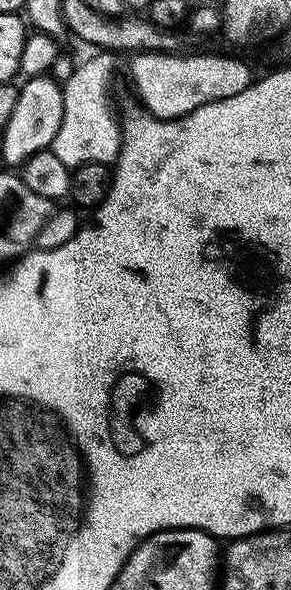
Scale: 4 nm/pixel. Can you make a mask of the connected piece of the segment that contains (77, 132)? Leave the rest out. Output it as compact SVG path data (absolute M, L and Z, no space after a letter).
M97 50L89 59L80 59L77 62L70 81L62 85L64 96L62 97L62 125L58 125L58 133L54 137L50 150L54 157L62 160L62 165L70 169L90 165L91 163L115 164L116 158L120 156L120 124L118 111L112 108L112 95L108 90L112 87L112 74L116 71L117 56L111 51Z

